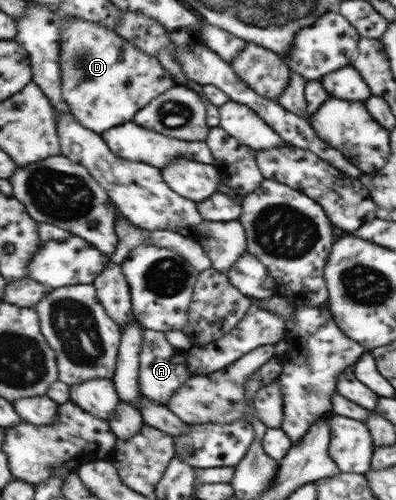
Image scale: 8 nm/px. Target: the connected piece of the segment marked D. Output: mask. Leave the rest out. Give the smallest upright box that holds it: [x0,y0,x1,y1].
[60,16,177,133]

